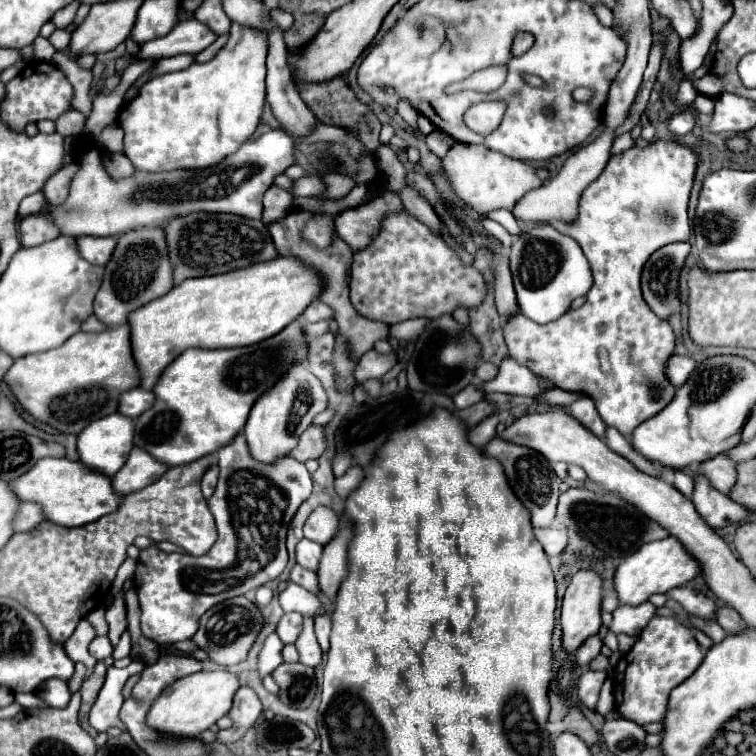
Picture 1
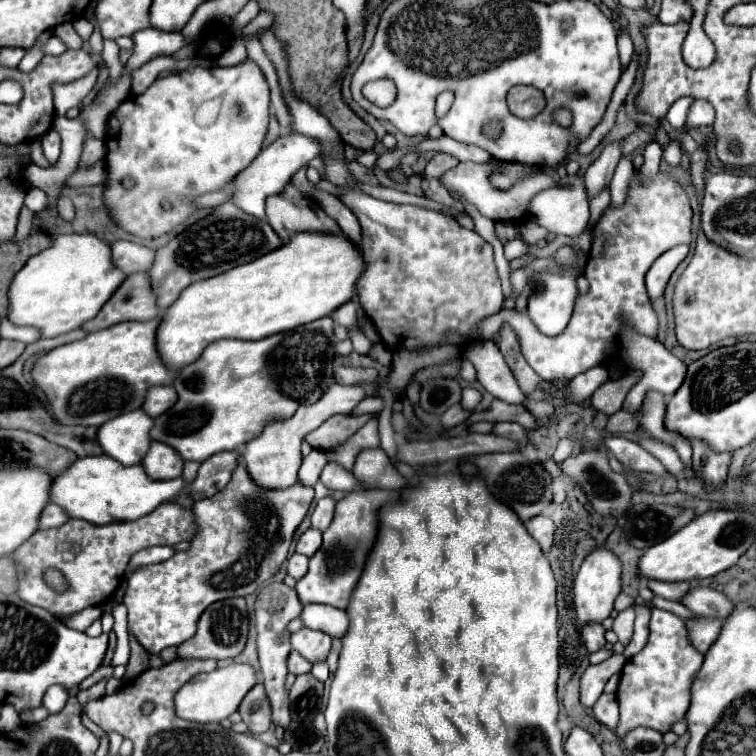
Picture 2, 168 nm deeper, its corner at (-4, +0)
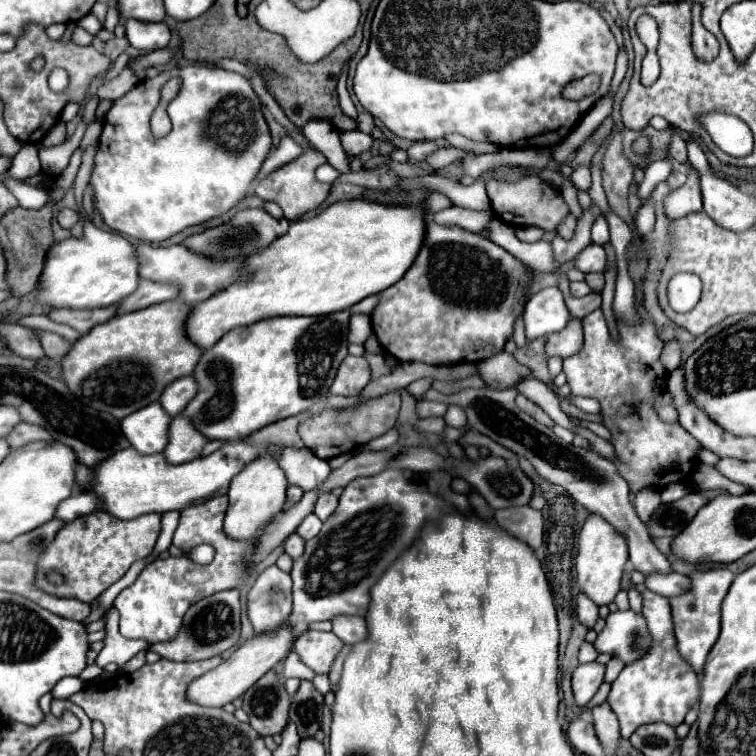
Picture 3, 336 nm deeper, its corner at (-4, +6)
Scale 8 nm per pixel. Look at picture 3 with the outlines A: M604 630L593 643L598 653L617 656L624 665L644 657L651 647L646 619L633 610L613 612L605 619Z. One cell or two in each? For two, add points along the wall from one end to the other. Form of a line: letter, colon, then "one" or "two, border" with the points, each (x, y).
A: one

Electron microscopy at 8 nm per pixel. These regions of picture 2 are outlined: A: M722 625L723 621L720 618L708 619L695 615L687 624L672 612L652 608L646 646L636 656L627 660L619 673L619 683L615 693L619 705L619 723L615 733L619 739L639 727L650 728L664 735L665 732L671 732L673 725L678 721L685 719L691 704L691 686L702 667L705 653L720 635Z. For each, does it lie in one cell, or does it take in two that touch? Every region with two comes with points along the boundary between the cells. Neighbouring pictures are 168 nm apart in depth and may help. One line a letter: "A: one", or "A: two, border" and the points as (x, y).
A: two, border (688, 624), (686, 626), (688, 641), (703, 655)

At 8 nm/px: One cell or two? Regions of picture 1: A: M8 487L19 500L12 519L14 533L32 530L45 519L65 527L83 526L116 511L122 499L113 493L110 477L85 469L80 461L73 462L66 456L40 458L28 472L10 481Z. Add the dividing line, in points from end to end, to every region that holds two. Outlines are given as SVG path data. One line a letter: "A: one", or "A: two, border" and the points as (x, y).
A: two, border (19, 501), (32, 501), (37, 504), (45, 518)

